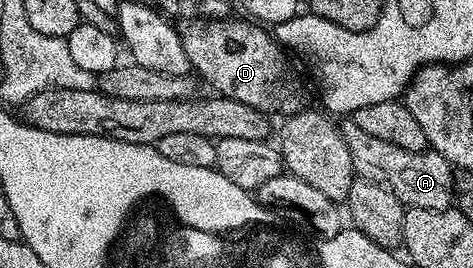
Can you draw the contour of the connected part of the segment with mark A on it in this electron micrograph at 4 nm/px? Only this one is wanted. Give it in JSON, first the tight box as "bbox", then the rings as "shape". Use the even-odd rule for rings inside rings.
{"bbox":[341,118,456,210],"shape":[[[350,118],[342,121],[341,131],[358,179],[388,188],[407,208],[445,210],[455,204],[456,169],[440,152],[401,150],[401,146],[393,146],[393,142],[384,142],[382,138],[361,130],[361,126],[357,126]]]}

